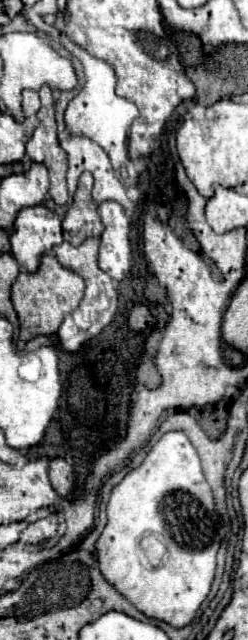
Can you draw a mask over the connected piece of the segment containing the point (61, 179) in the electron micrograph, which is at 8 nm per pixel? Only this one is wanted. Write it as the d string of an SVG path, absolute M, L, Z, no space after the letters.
M43 86L39 88L41 98L41 110L37 112L39 126L33 132L31 140L27 142L27 154L33 162L41 162L49 170L49 196L55 200L55 204L67 202L67 186L65 186L65 174L67 174L67 154L61 150L57 140L57 124L55 124L55 100L51 94L51 88Z

